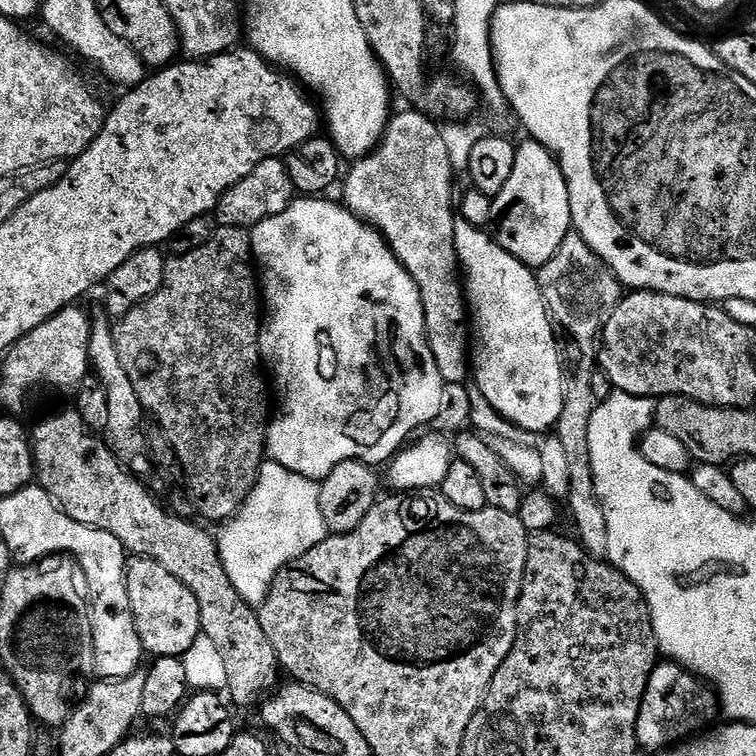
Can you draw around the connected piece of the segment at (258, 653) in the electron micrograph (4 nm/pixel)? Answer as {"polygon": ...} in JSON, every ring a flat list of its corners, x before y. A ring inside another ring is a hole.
{"polygon":[[71,411,48,416,36,429,31,429,39,487,45,488,74,522,114,534,122,542,125,553,145,556,158,562,158,566,166,566,198,598,200,631,203,639,218,650,222,666,226,666,226,692,232,695,231,703,237,709,255,709,277,687,282,676,280,659,274,646,270,646,270,638,266,638,266,630,262,630,257,609,234,590,234,582,230,582,226,566,222,566,213,533,211,536,206,529,187,524,182,517,167,512,136,481,139,479,112,453,107,443,82,422,79,411]]}

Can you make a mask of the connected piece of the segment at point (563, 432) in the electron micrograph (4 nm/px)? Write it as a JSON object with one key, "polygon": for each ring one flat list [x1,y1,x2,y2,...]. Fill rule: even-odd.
{"polygon":[[574,230,568,233,566,238,562,238,562,246,536,272,536,281,542,290,544,305,548,311,548,317,552,319,552,329,556,335,556,343,559,344,562,353,562,363,564,366,564,405,562,414,558,418,554,429,554,436,561,440,563,450,567,455,567,464,570,466,570,486,566,505,572,511,572,520,576,523,575,535,580,544,597,558,604,558,608,555,608,535,606,534,606,514,600,505,600,499,596,497,596,487,594,486,594,474,590,466,590,418,594,414,598,401,596,400,591,386,591,379,598,371,598,345,602,339,604,324,610,318,610,314,620,305,622,299,622,285,617,276,604,265,604,260]]}

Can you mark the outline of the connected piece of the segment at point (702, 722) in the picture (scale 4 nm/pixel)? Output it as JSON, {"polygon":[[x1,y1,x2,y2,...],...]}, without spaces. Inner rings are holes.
{"polygon":[[657,663,656,669,650,674,650,682,642,698,642,710,638,714,637,745,643,751,645,748,648,752,663,753,715,725,716,716,720,715,720,701,716,698,716,689,708,681,701,680,695,672,689,672,681,664]]}

